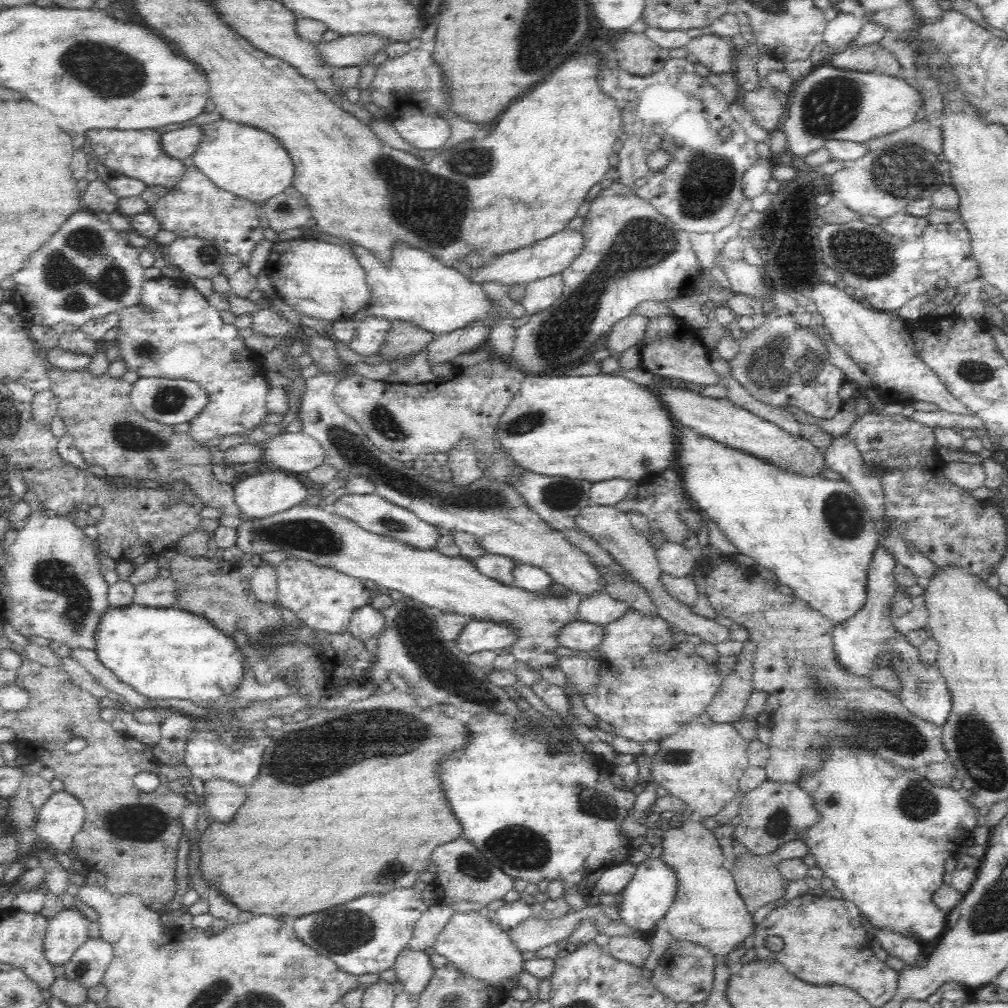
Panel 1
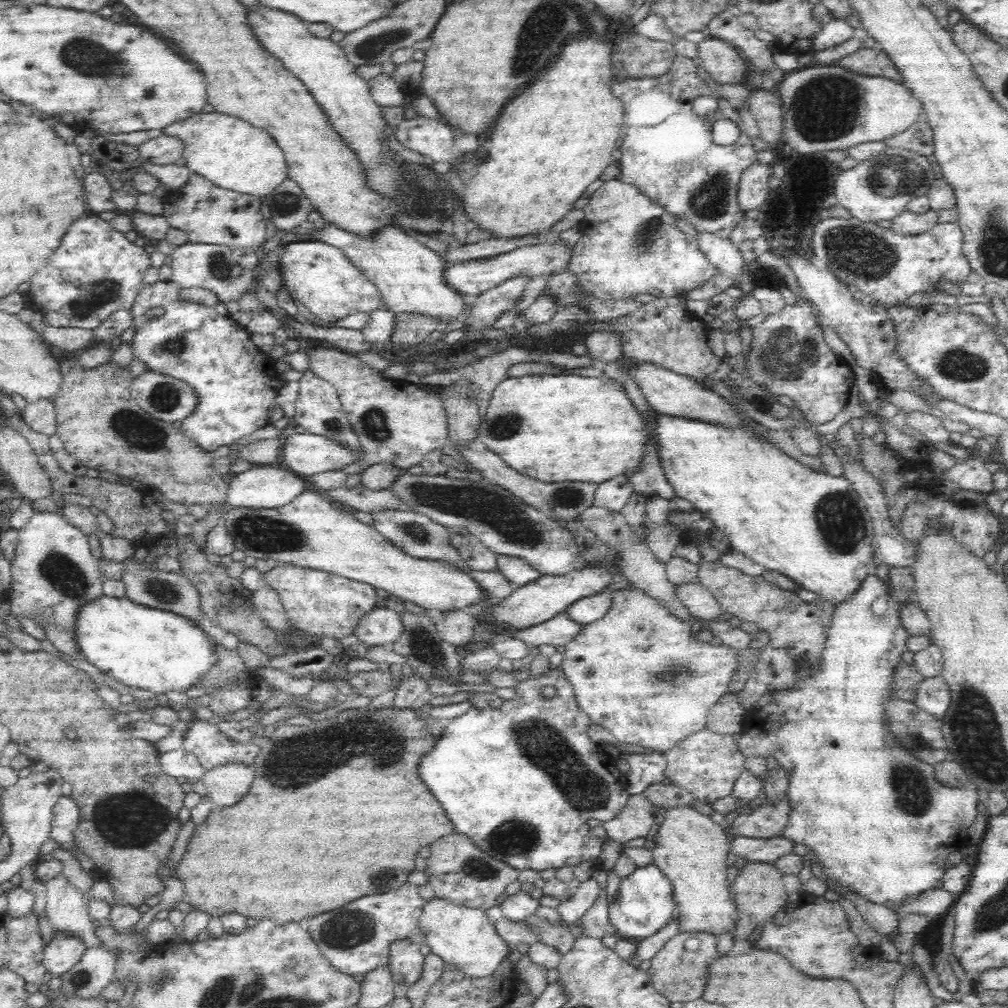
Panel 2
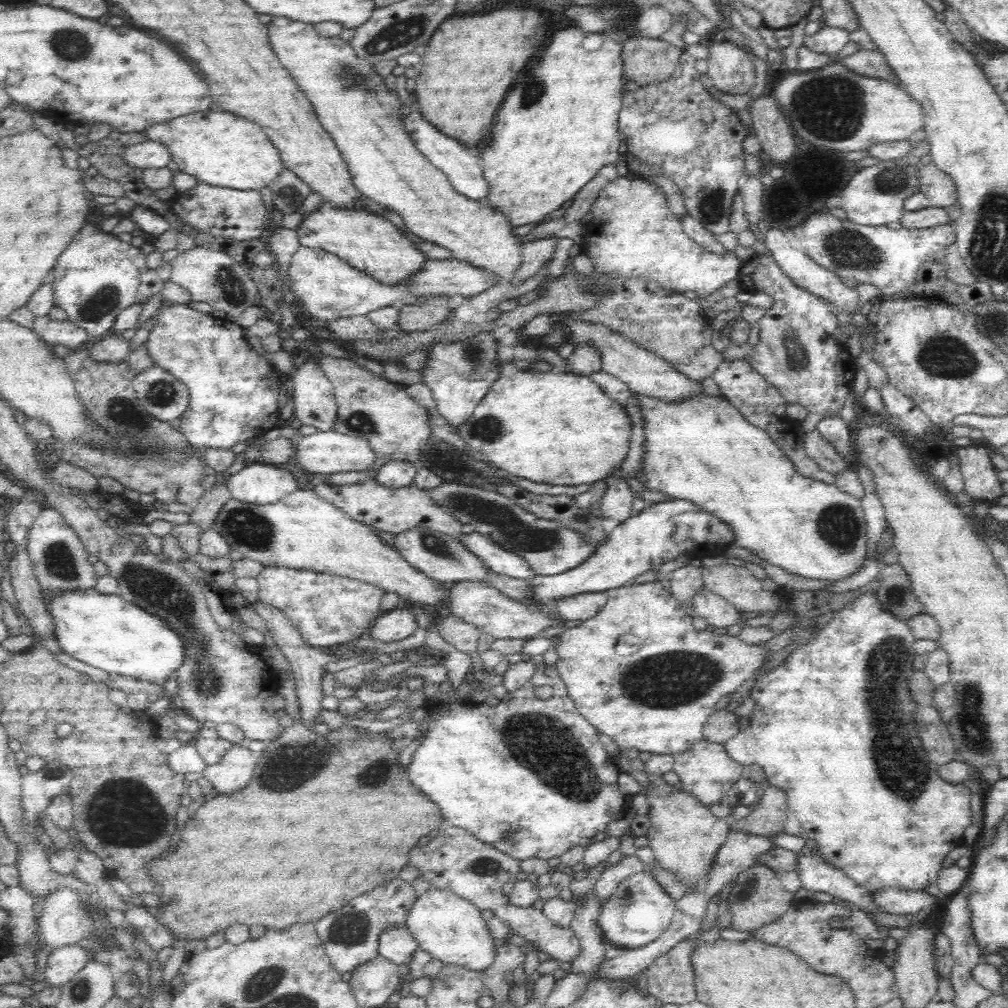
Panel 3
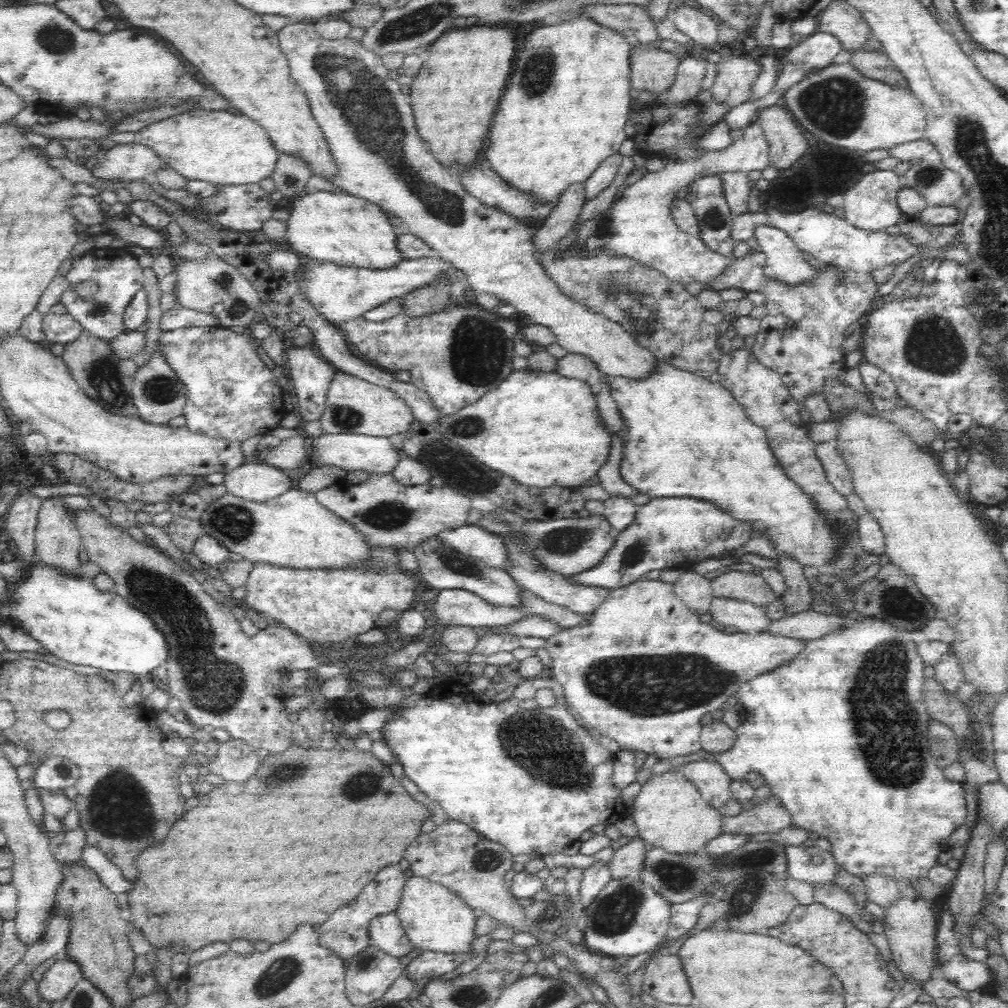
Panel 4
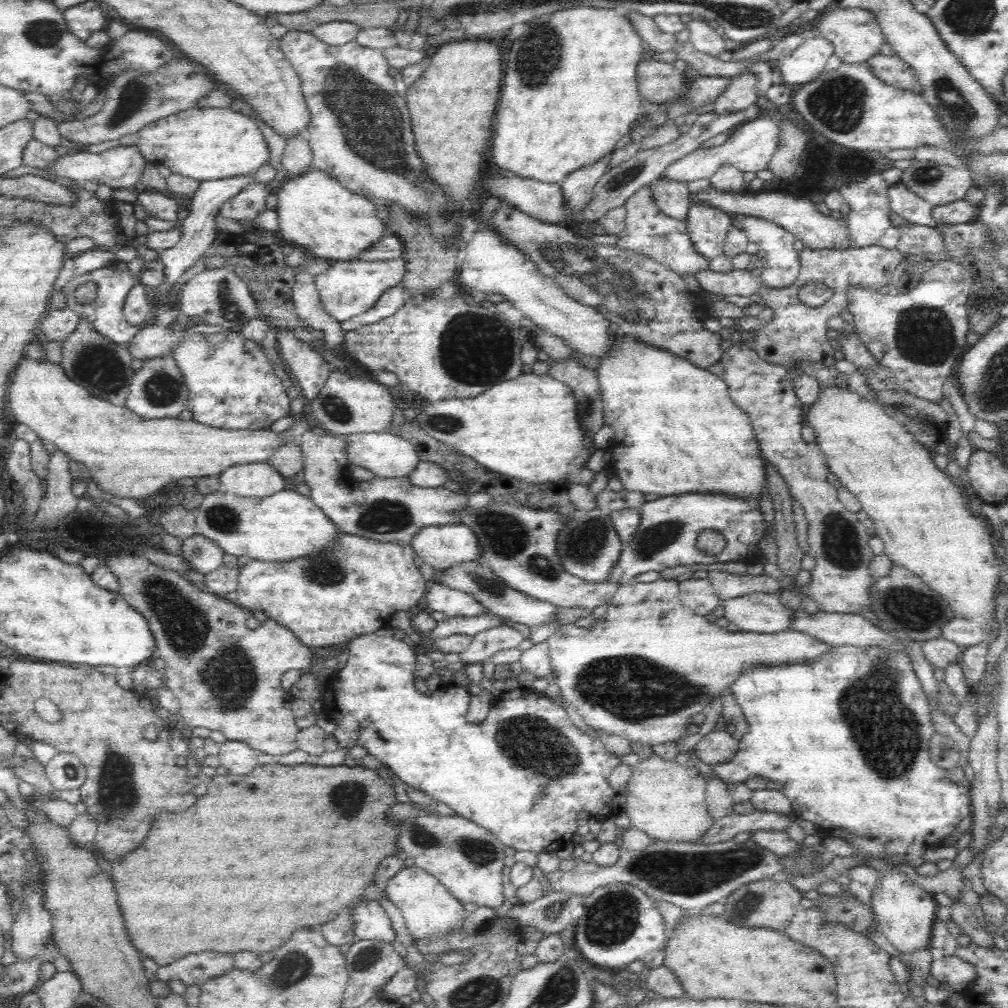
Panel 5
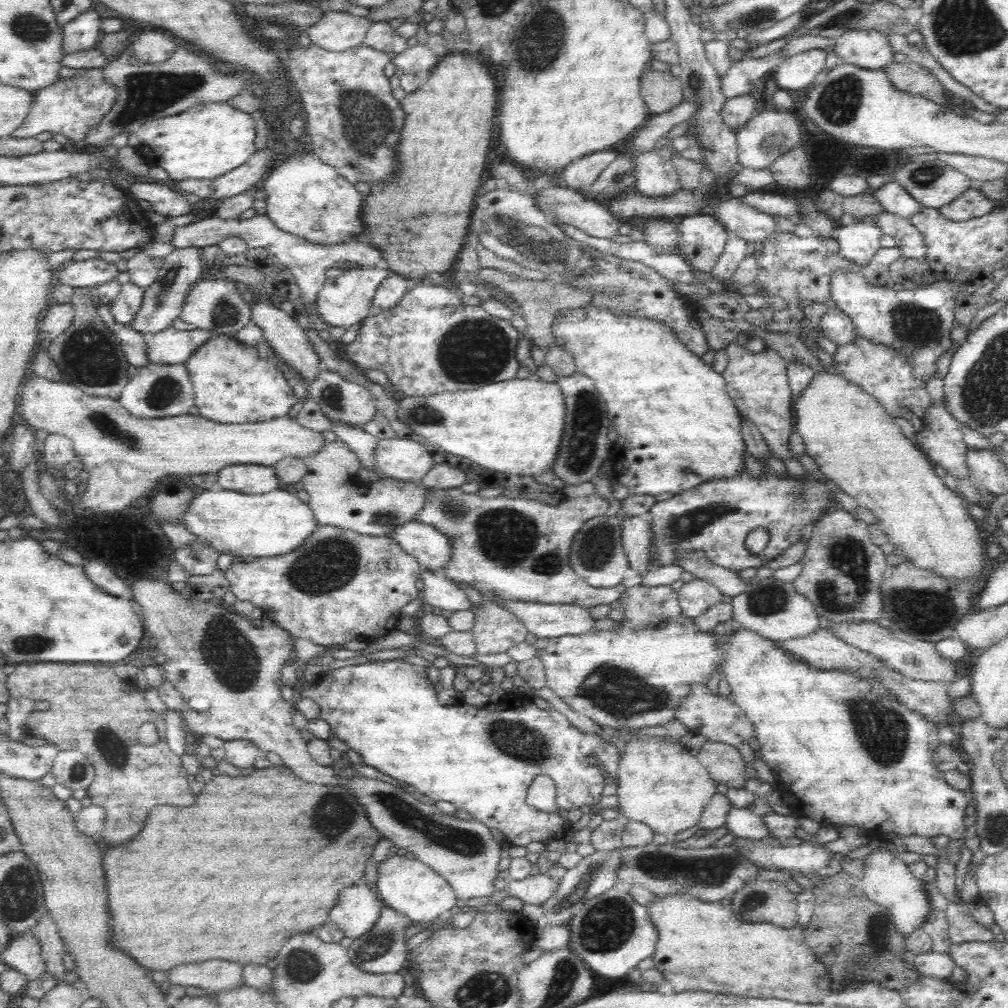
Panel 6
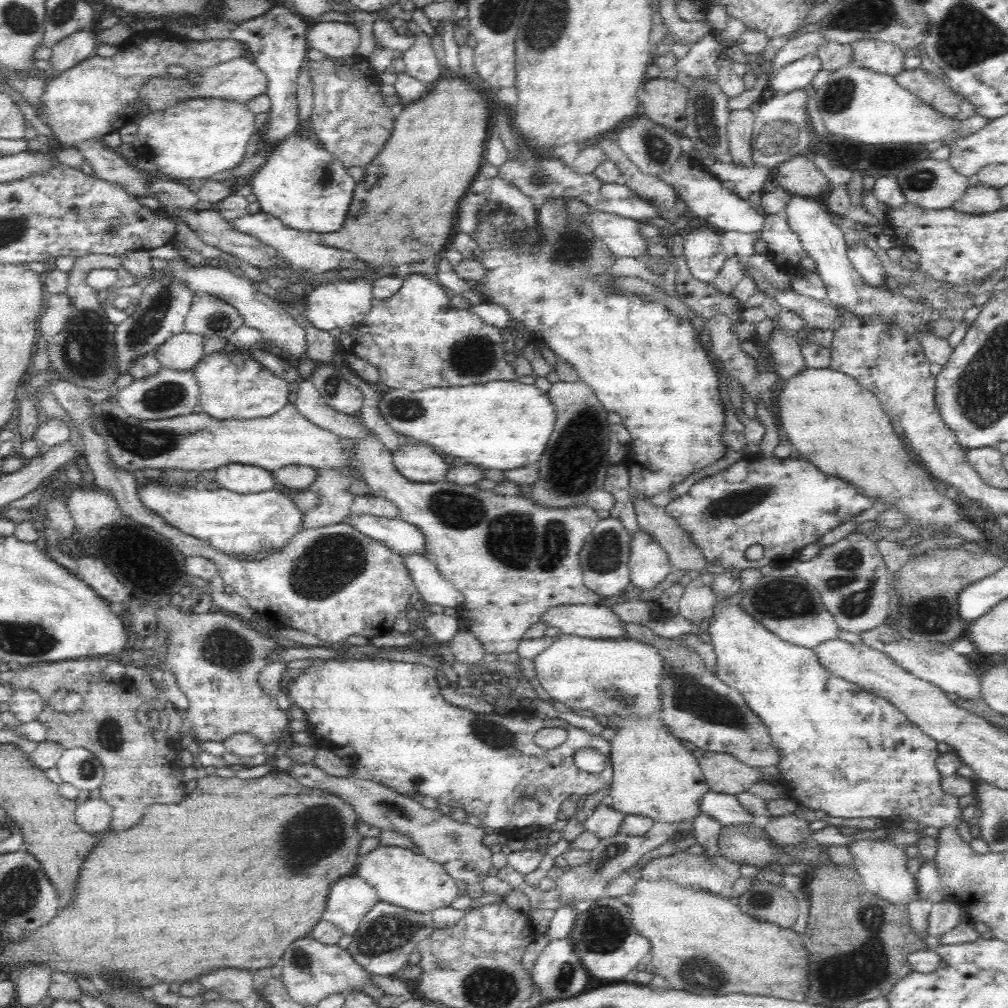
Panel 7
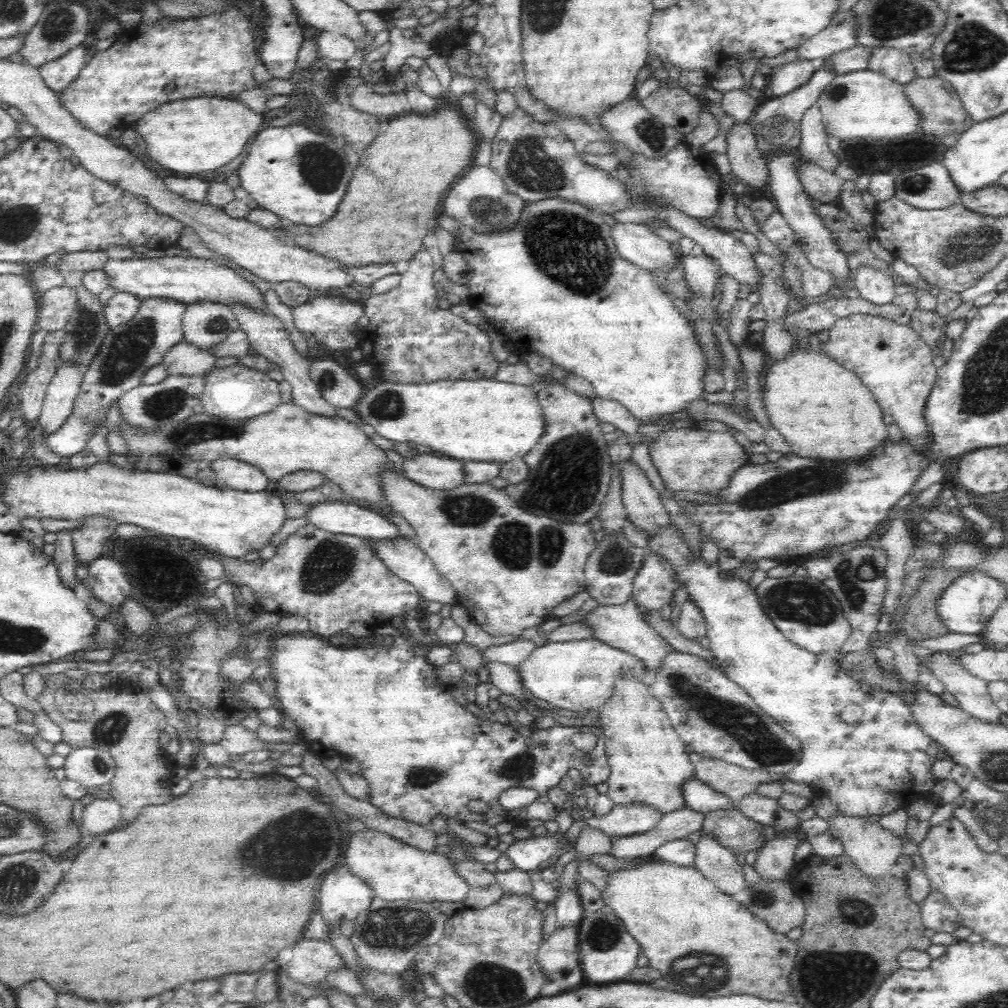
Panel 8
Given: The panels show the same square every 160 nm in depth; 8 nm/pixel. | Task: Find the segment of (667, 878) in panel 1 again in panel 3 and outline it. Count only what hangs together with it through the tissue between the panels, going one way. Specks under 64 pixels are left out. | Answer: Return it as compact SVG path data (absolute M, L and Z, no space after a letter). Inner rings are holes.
M644 868L618 884L618 888L601 908L597 923L608 944L632 949L656 940L668 928L674 913L675 900L657 883L650 869Z

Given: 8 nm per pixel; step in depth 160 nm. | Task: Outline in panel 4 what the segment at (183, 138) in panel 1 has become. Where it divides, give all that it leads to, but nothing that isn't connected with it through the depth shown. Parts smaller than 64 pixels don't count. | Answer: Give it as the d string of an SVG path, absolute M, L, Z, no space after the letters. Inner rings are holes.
M131 142L112 147L102 158L84 163L98 178L140 180L152 176L160 169L161 158L148 146Z

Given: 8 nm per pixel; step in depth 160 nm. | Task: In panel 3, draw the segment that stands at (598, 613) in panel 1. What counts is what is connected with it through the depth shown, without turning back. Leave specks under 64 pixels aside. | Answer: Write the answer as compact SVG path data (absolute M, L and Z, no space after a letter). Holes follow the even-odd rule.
M593 592L560 599L556 611L564 620L590 620L604 608L607 596L604 592Z

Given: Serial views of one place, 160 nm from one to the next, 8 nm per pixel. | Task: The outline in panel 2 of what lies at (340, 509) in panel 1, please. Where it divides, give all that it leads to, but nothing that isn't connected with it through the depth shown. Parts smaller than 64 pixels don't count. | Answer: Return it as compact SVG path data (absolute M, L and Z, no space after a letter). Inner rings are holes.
M382 508L372 514L372 528L376 529L385 539L388 539L406 554L414 558L426 560L445 560L448 564L462 567L460 553L450 543L451 531L430 520L426 516L414 513L408 508Z

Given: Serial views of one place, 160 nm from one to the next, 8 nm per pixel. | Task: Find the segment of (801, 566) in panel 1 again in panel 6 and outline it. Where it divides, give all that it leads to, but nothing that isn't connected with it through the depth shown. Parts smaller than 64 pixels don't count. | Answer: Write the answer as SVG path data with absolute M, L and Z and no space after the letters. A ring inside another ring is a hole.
M592 304L580 310L570 310L565 317L558 317L553 321L551 330L555 336L555 342L561 344L575 360L576 371L588 376L597 388L596 394L604 402L606 417L610 420L612 429L616 433L616 439L610 448L610 459L614 467L614 481L620 482L633 494L650 494L656 496L662 492L678 494L688 489L702 486L705 482L729 479L745 473L744 456L747 452L742 432L742 417L735 407L733 400L726 393L725 381L722 374L712 369L711 365L705 364L696 353L692 353L680 343L680 339L674 335L670 327L658 321L646 319L646 317L616 316L595 308Z

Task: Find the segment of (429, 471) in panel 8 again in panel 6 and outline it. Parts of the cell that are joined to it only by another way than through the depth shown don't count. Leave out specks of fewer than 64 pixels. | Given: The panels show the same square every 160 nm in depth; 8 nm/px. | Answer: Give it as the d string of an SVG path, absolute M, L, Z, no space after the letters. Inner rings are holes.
M392 436L392 438L378 438L376 446L374 446L374 467L380 477L388 476L388 478L396 478L404 482L418 482L420 478L432 468L432 455L424 450L424 445L410 438L400 438Z

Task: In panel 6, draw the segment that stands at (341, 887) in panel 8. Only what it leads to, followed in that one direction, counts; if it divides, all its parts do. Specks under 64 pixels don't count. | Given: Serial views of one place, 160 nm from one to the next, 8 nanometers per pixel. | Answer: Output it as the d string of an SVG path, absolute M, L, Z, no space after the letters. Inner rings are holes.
M362 879L341 892L329 921L337 924L344 936L356 940L372 930L383 907L376 889Z

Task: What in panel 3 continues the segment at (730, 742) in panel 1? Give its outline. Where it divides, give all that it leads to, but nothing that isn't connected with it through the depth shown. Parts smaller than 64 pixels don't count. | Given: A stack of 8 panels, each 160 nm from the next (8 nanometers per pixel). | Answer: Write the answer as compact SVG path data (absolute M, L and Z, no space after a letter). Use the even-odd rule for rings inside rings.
M707 739L696 742L689 750L673 756L672 770L678 775L680 785L688 793L692 793L707 807L726 798L734 784L742 777L743 766L732 760L725 744L712 743Z

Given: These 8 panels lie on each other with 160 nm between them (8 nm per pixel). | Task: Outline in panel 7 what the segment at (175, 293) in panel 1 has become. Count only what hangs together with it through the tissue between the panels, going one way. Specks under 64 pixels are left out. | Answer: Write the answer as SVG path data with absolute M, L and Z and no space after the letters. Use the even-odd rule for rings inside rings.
M247 351L206 353L192 368L199 385L199 411L216 420L250 420L276 414L288 403L292 386L258 362Z

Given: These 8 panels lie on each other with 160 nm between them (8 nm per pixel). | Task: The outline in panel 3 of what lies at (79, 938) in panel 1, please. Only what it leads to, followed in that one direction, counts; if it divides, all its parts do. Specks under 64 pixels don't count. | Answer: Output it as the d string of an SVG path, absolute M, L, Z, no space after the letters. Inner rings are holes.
M66 944L51 950L44 968L45 981L50 986L62 986L80 972L88 962L86 944Z

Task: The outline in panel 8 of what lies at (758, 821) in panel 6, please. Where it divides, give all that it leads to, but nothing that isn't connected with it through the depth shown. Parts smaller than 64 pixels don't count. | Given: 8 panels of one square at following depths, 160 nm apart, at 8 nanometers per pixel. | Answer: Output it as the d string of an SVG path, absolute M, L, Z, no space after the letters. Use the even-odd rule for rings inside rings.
M695 778L684 786L684 798L688 809L702 815L736 809L736 800L716 792Z

